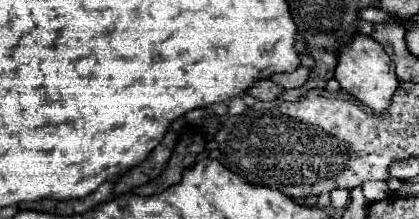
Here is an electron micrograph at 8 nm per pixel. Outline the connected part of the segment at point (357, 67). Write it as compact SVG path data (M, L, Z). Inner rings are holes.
M355 34L355 38L341 50L339 62L335 68L335 80L341 84L345 92L349 92L361 104L371 108L377 116L389 108L391 96L399 88L399 80L395 76L395 66L391 58L387 56L387 52L381 48L379 42L363 34Z

